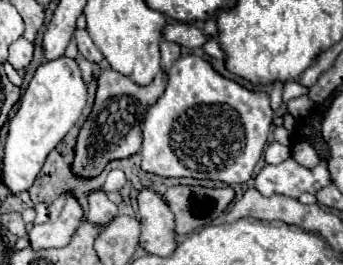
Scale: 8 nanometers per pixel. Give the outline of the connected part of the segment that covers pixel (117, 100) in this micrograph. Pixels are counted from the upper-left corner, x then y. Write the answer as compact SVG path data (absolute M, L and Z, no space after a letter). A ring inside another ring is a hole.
M162 41L160 43L162 51L162 73L148 85L140 87L134 85L128 77L114 69L104 69L102 75L98 77L98 93L96 93L96 103L92 107L90 117L86 119L84 127L80 129L78 143L76 143L76 157L74 157L74 173L82 177L96 177L108 161L114 159L124 159L140 151L142 145L142 127L140 123L144 121L144 115L152 103L158 101L158 97L166 89L166 79L172 63L180 57L180 45Z

